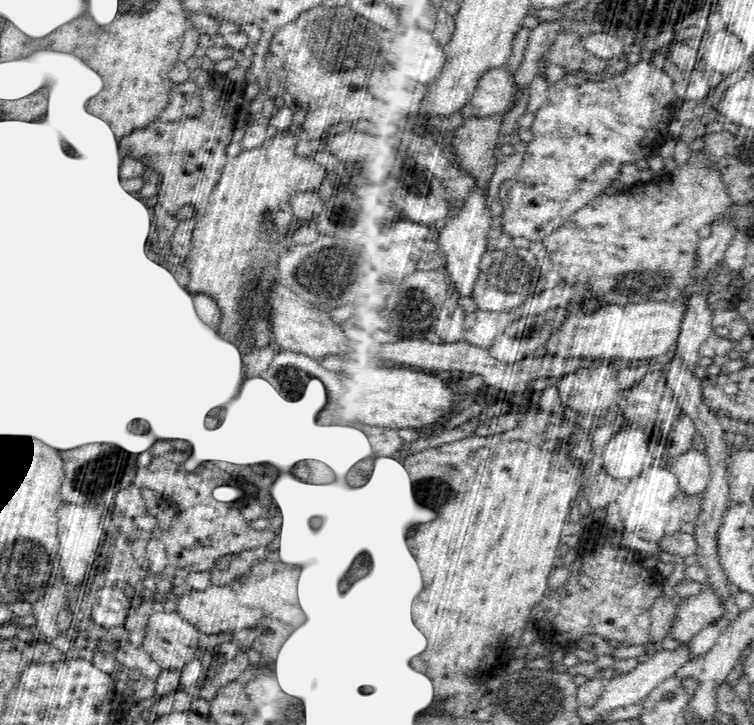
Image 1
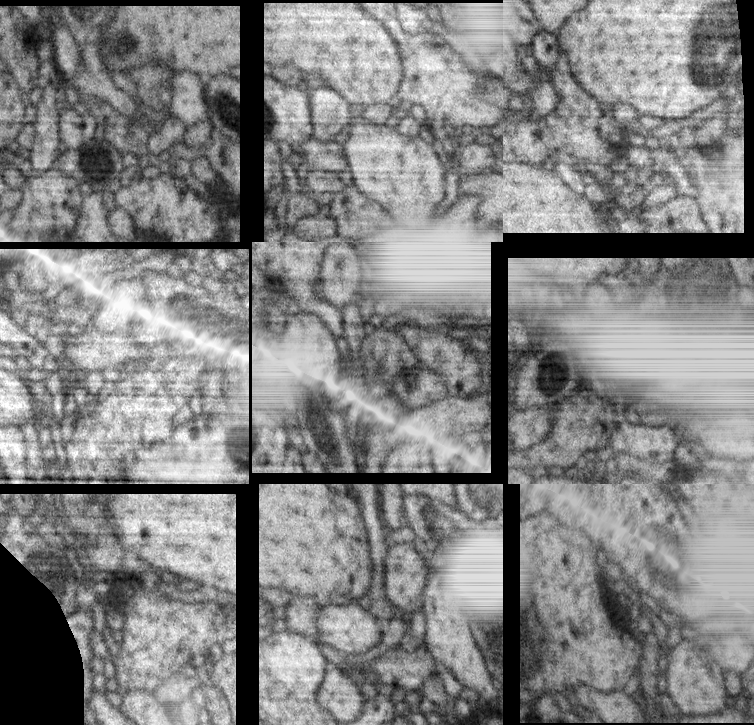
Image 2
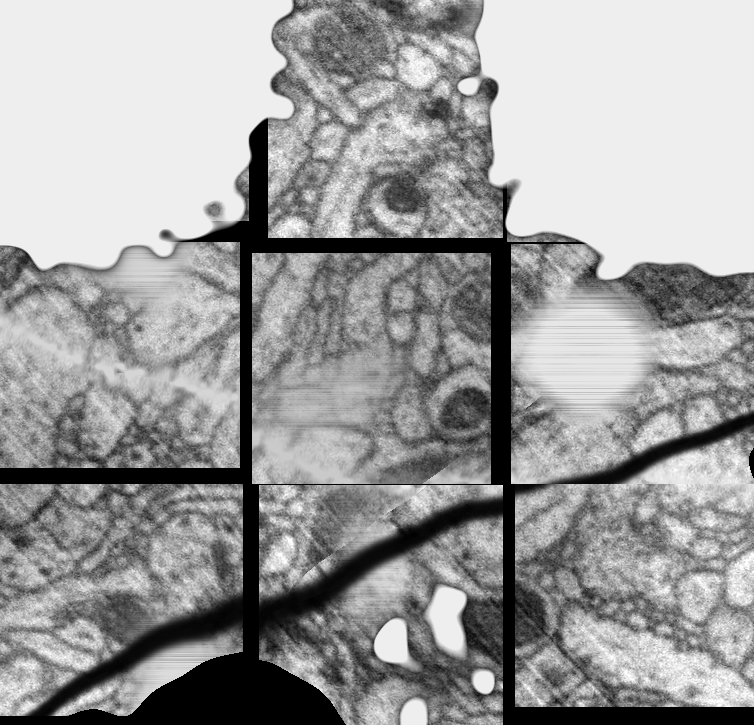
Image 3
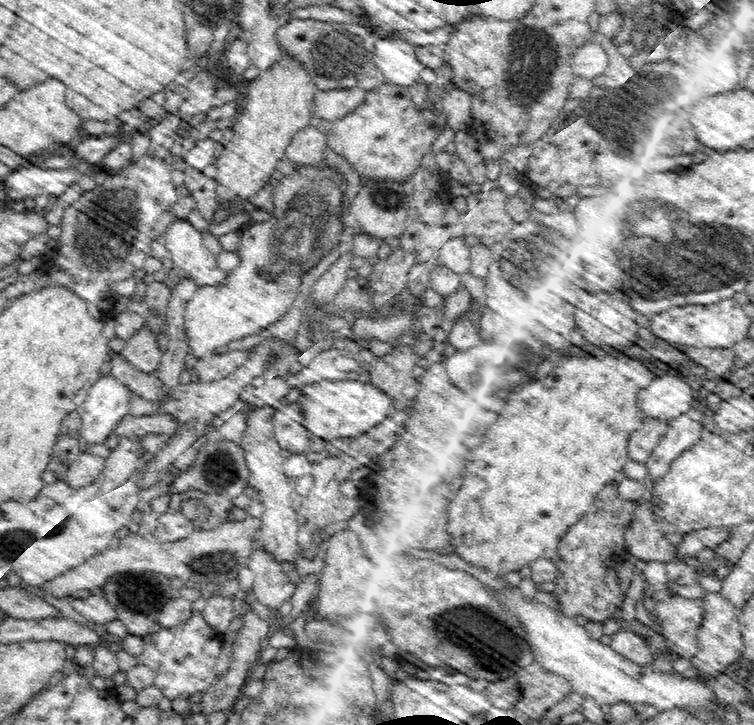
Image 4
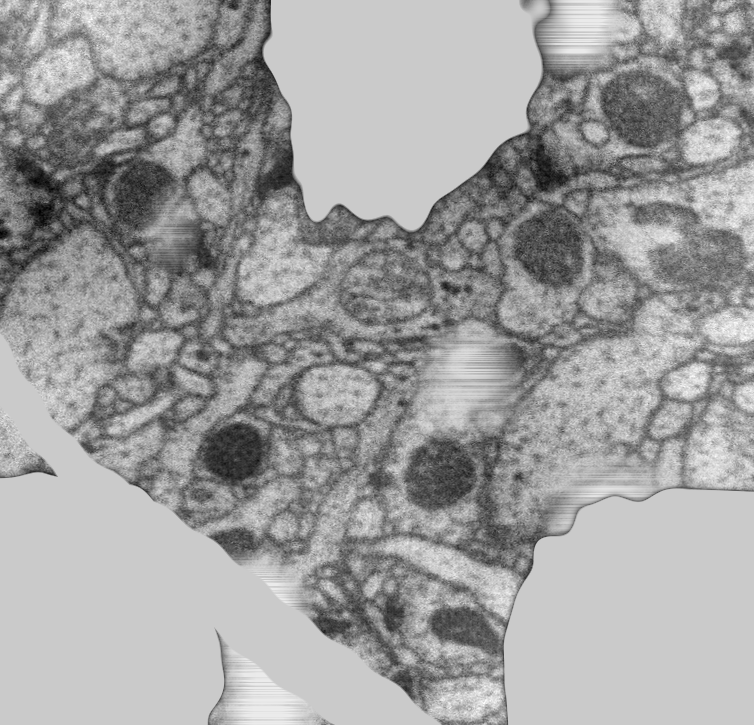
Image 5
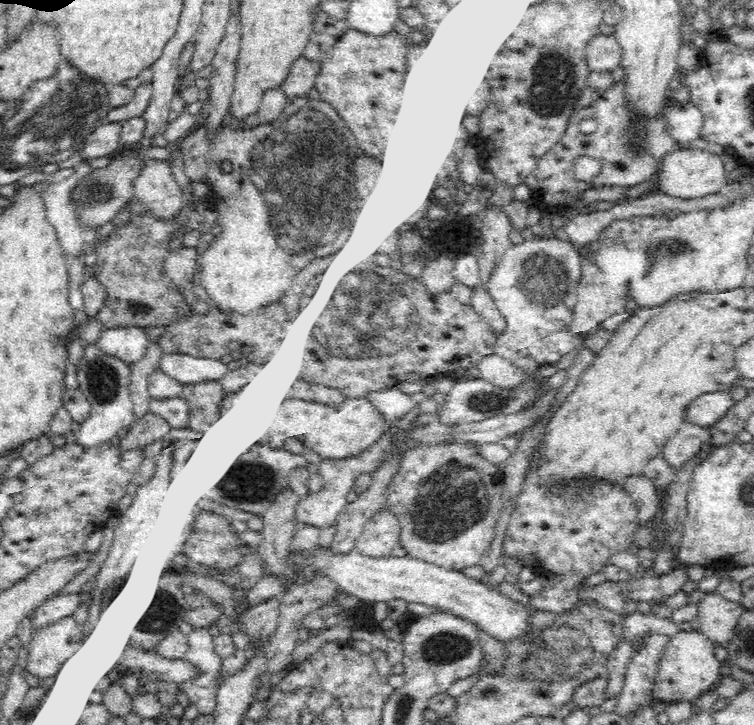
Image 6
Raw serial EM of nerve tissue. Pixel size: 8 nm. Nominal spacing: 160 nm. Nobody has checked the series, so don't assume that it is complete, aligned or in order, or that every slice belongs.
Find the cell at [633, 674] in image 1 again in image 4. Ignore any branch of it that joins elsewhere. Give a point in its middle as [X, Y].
[738, 588]

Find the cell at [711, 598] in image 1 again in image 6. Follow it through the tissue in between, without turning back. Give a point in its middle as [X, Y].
[689, 668]

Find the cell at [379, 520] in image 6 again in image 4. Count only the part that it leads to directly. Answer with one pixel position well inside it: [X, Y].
[348, 573]

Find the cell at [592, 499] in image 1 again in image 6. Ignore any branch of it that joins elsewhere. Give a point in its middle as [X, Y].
[691, 440]

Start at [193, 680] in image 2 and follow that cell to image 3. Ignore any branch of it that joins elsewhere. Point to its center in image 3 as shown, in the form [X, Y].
[676, 532]

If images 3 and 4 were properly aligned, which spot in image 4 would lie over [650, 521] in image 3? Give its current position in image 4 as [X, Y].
[643, 549]

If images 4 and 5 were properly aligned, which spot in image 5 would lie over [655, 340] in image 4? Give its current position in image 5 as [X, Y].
[658, 337]

